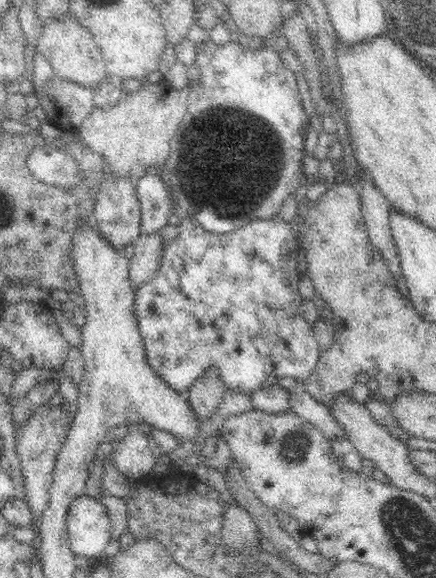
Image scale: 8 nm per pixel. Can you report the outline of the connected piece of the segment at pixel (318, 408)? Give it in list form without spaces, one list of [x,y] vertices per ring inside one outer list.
[[[303,386],[288,392],[288,411],[319,429],[327,439],[343,435],[340,424],[332,418],[328,406],[316,401]]]

